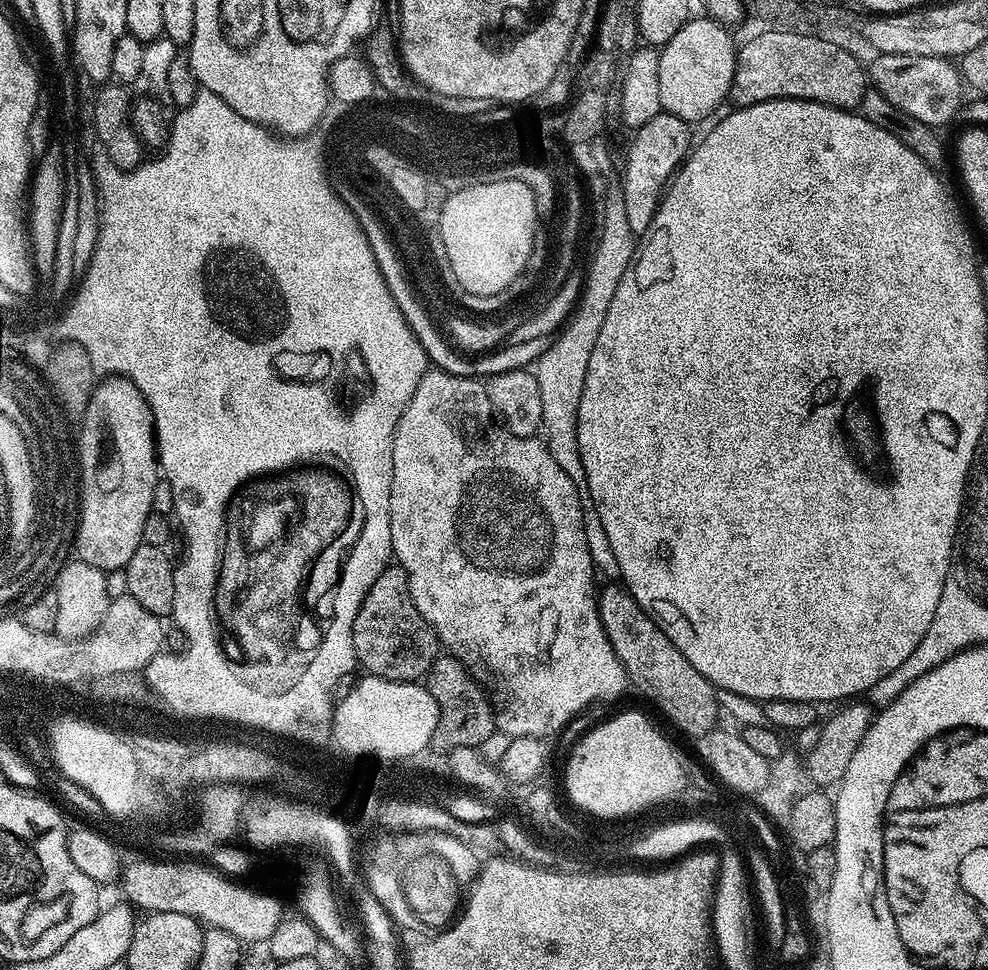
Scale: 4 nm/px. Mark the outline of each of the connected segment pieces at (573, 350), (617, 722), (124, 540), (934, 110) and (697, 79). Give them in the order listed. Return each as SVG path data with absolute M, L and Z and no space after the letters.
M619 194L613 195L607 201L605 210L606 230L603 236L595 241L596 257L588 264L588 276L586 272L582 280L580 298L570 313L570 319L563 325L562 331L549 343L546 354L536 359L534 371L538 391L542 394L542 418L544 419L542 432L546 437L550 454L554 454L554 462L562 466L565 474L570 474L581 496L588 547L596 550L592 554L592 566L605 581L616 582L620 580L618 558L614 558L612 552L604 550L608 547L606 530L602 530L598 510L594 510L594 502L587 495L586 470L582 470L582 462L578 454L578 402L582 402L582 390L586 386L586 366L590 366L590 353L594 350L594 342L598 342L602 322L606 322L606 310L610 310L614 290L618 290L618 282L622 282L622 274L626 274L626 270L632 264L632 257L636 255L638 247L637 233L630 230L630 222L626 220L626 206L623 198Z
M620 712L609 720L592 728L572 748L568 765L564 768L564 788L568 796L584 812L609 818L612 814L622 814L628 808L636 808L648 800L656 800L661 805L667 796L676 796L685 787L684 764L676 753L676 748L640 712Z
M116 375L110 376L97 383L89 398L89 404L85 408L84 421L80 423L78 429L78 469L79 469L79 515L78 515L78 538L74 541L74 552L79 559L86 561L90 566L100 568L104 573L123 570L130 562L134 550L144 543L142 538L142 526L146 526L146 518L152 510L152 499L154 498L154 488L158 479L158 453L156 451L156 437L154 435L154 421L152 411L146 402L146 398L130 382L128 377Z
M880 54L870 64L870 84L875 91L894 102L898 110L933 126L947 120L955 121L962 107L960 95L966 92L960 69L951 59L942 56L911 56L910 54Z
M690 18L678 30L670 42L666 42L659 49L660 61L658 62L658 98L663 111L679 120L693 122L692 120L704 120L723 100L729 99L728 91L734 78L736 69L737 41L732 41L732 36L727 27L718 20L703 18L696 20Z

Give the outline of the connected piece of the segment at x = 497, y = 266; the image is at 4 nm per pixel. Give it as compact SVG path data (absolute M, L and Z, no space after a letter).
M488 184L479 190L460 188L449 195L441 206L441 234L445 244L446 257L454 275L465 293L475 296L479 287L485 290L502 288L507 280L512 280L527 255L527 240L530 239L530 198L528 191L521 190L520 184Z

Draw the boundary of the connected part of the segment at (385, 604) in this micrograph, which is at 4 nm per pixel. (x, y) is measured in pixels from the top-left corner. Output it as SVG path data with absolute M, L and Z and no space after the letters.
M395 562L389 563L382 574L378 574L374 586L370 586L358 610L358 618L354 618L352 637L359 667L361 664L367 675L387 680L423 681L442 652L434 630L426 618L418 614L418 606L414 606L414 598L410 598L406 570Z

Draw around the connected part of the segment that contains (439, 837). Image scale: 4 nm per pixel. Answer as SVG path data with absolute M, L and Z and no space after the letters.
M439 830L415 831L380 839L364 868L365 881L399 929L416 925L442 930L457 915L462 900L460 882L471 883L480 873L482 860L469 843L457 837Z

